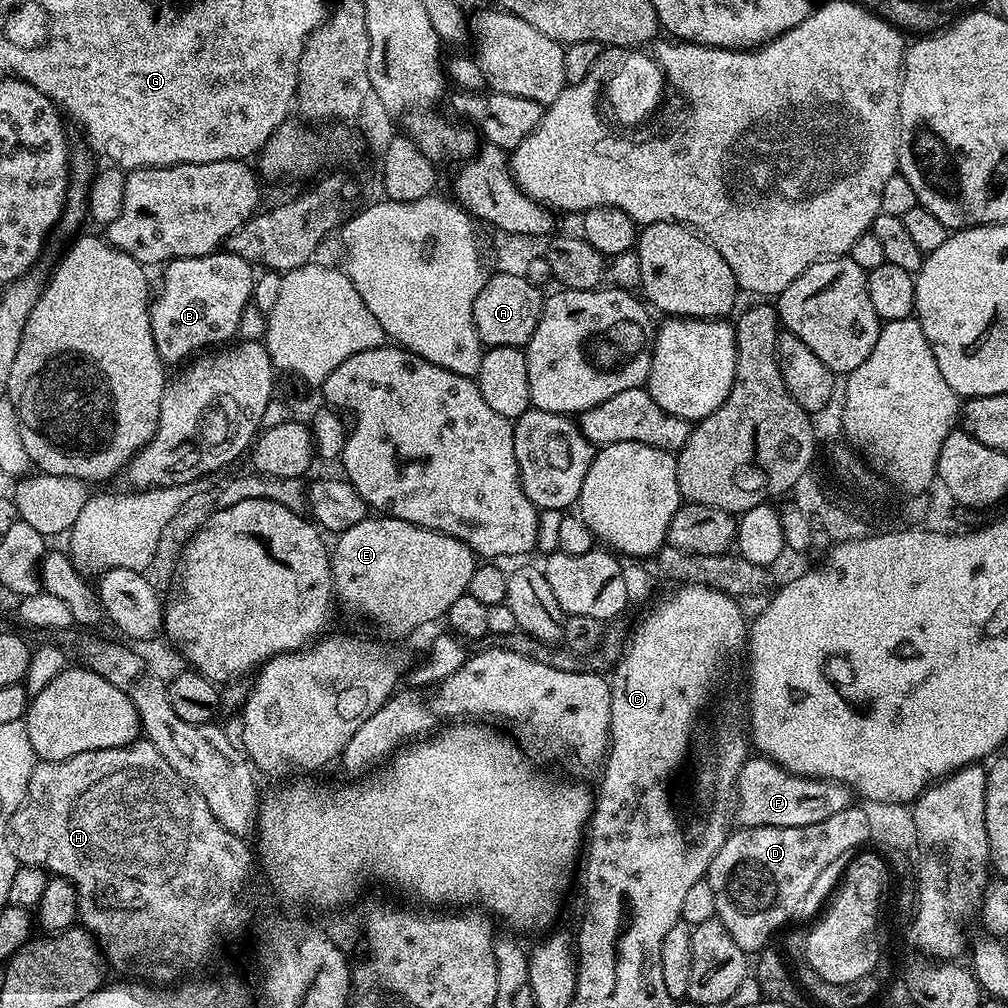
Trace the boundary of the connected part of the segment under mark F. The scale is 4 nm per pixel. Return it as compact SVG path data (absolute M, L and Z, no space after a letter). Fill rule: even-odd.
M753 755L740 772L735 819L740 828L762 826L814 826L814 822L826 822L833 814L853 807L853 789L837 780L819 780L817 776L799 776L787 772L767 755Z

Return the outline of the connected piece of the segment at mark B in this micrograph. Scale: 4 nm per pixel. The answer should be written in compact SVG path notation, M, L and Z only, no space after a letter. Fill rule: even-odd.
M217 250L208 256L169 260L163 265L162 272L164 281L160 284L160 293L157 296L155 293L150 307L154 346L165 365L172 366L184 359L187 361L193 354L213 346L227 345L233 339L231 336L239 330L244 311L254 300L253 265L238 254Z

